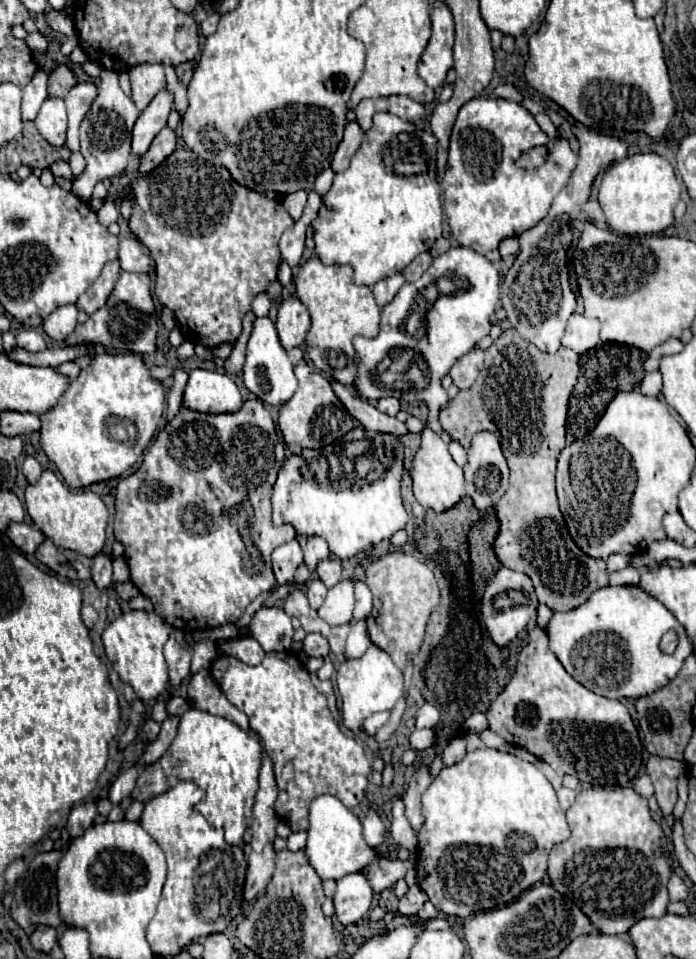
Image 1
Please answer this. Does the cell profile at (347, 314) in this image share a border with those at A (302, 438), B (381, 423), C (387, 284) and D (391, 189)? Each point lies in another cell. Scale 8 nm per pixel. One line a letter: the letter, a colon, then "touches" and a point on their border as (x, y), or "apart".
A: touches (323, 374)
B: touches (340, 383)
C: touches (374, 297)
D: touches (342, 264)

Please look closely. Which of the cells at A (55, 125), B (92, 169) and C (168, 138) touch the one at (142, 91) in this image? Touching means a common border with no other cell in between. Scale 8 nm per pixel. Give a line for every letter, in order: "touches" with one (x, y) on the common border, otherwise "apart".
A: apart
B: touches (134, 104)
C: apart

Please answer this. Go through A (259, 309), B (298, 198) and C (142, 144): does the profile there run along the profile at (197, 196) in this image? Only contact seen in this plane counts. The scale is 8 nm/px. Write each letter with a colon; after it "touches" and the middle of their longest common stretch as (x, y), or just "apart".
A: touches (254, 298)
B: touches (287, 210)
C: apart

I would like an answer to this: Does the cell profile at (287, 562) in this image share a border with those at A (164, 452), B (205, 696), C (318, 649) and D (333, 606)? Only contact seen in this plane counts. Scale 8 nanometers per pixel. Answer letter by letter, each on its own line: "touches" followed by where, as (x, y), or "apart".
A: touches (271, 558)
B: apart
C: apart
D: apart

